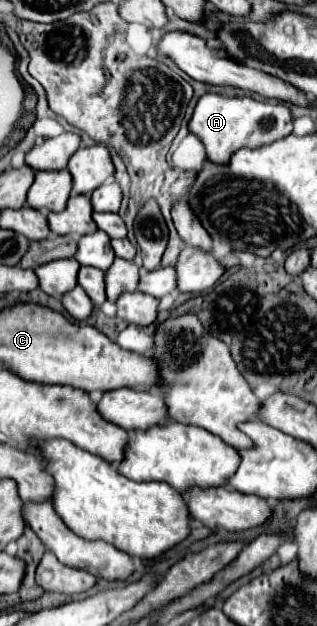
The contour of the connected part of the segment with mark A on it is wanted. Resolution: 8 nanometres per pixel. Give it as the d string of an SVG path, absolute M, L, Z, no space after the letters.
M203 94L197 100L193 118L189 120L189 130L201 138L207 148L207 158L215 164L227 164L227 158L243 148L257 148L283 138L293 132L293 116L285 104L255 100L251 96L227 98L221 94Z

